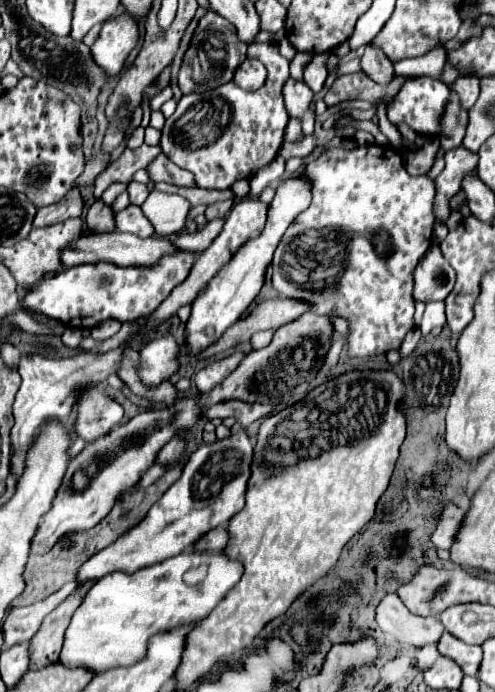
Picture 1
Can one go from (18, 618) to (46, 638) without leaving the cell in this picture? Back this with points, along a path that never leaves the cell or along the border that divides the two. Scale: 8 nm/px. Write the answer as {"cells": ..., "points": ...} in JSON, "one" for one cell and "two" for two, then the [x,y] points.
{"cells":"two","points":[[29,642],[34,637],[34,634],[38,633],[44,618],[50,612],[53,612],[56,606],[59,606],[66,600],[78,586]]}

